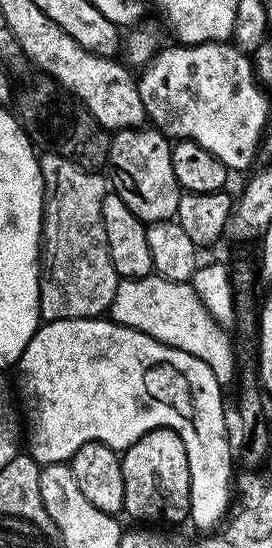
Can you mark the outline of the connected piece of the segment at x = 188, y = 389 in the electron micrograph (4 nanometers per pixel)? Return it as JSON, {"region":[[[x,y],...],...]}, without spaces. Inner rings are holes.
{"region":[[[99,316],[42,322],[32,340],[28,340],[28,348],[24,348],[16,373],[16,390],[24,411],[24,446],[35,462],[42,466],[53,462],[69,463],[75,452],[89,442],[99,442],[124,452],[148,432],[175,430],[188,452],[189,521],[194,522],[196,529],[206,530],[202,532],[214,532],[223,525],[232,510],[236,454],[230,451],[222,387],[204,360],[157,342],[152,336],[122,326],[109,317]]]}

